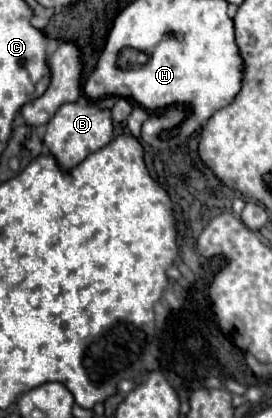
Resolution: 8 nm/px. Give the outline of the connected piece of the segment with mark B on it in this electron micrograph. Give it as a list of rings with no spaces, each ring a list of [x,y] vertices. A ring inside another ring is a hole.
[[[78,100],[74,104],[64,104],[58,108],[54,118],[46,124],[46,136],[44,136],[44,146],[50,150],[50,154],[56,158],[58,166],[62,170],[72,170],[76,168],[88,154],[104,148],[112,140],[112,116],[110,110],[102,110],[92,102]]]

